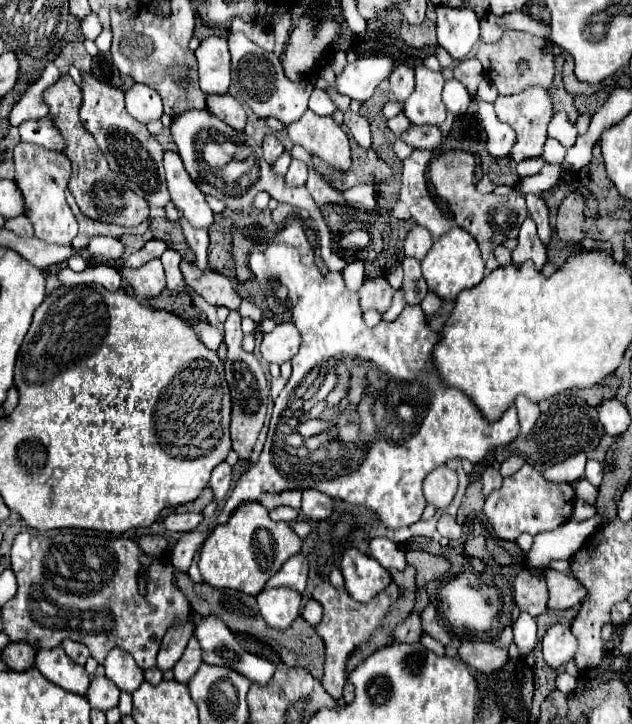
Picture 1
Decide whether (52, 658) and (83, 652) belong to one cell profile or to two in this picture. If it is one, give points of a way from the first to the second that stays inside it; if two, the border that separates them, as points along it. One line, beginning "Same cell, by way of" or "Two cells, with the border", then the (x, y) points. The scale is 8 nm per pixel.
Two cells, with the border (60, 646), (60, 648), (63, 648), (63, 651), (65, 651), (65, 653), (73, 661), (75, 661), (75, 663), (84, 666)

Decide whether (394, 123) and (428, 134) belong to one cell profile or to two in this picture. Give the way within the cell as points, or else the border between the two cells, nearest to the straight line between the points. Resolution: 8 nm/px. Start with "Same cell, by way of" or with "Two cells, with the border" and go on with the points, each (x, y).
Two cells, with the border (401, 138), (401, 135), (405, 131), (407, 131), (407, 129), (412, 124)

